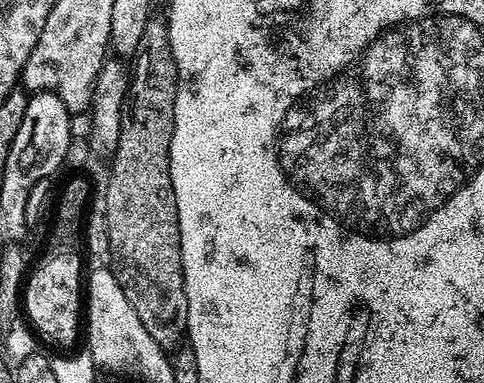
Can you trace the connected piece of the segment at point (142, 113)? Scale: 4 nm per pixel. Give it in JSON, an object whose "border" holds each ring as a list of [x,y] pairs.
{"border":[[[149,19],[146,30],[142,30],[142,38],[134,57],[136,69],[130,72],[118,146],[110,157],[112,169],[108,172],[108,185],[104,188],[104,220],[108,223],[108,248],[112,251],[110,267],[125,291],[126,298],[158,346],[165,350],[176,350],[181,347],[188,331],[188,303],[180,257],[178,210],[168,169],[170,142],[174,134],[176,63],[172,57],[167,23],[163,19],[156,19]]]}

